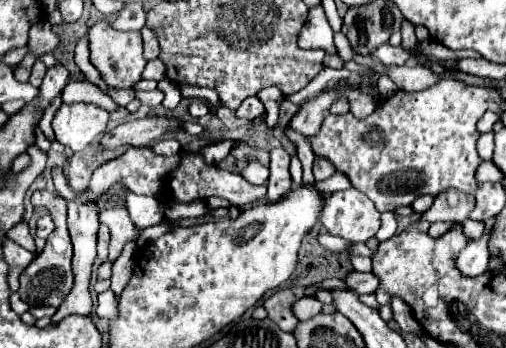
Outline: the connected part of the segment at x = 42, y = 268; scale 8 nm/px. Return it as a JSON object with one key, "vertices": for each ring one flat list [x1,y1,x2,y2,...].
{"vertices":[[34,191,32,205,44,205,50,211,52,219,54,219,56,229,46,239,44,251,20,275,18,295,20,295,20,299,24,303,28,303,28,307,52,305,56,309,56,307,60,307,60,303,64,301,64,297,70,293,70,289,74,285,74,275,72,275,72,243,70,243,68,229,66,229,66,201,62,197,58,197,56,193,50,193,50,191]]}

